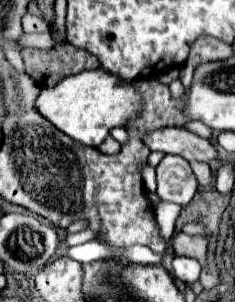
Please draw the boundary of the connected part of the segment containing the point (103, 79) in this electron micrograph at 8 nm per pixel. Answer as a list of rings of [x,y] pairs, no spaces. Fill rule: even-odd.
[[[103,69],[83,71],[79,75],[67,77],[51,89],[43,89],[37,97],[37,109],[45,119],[49,119],[71,139],[91,147],[99,147],[113,127],[125,127],[141,111],[141,107],[143,97],[139,95],[137,87],[131,81],[117,79]]]

